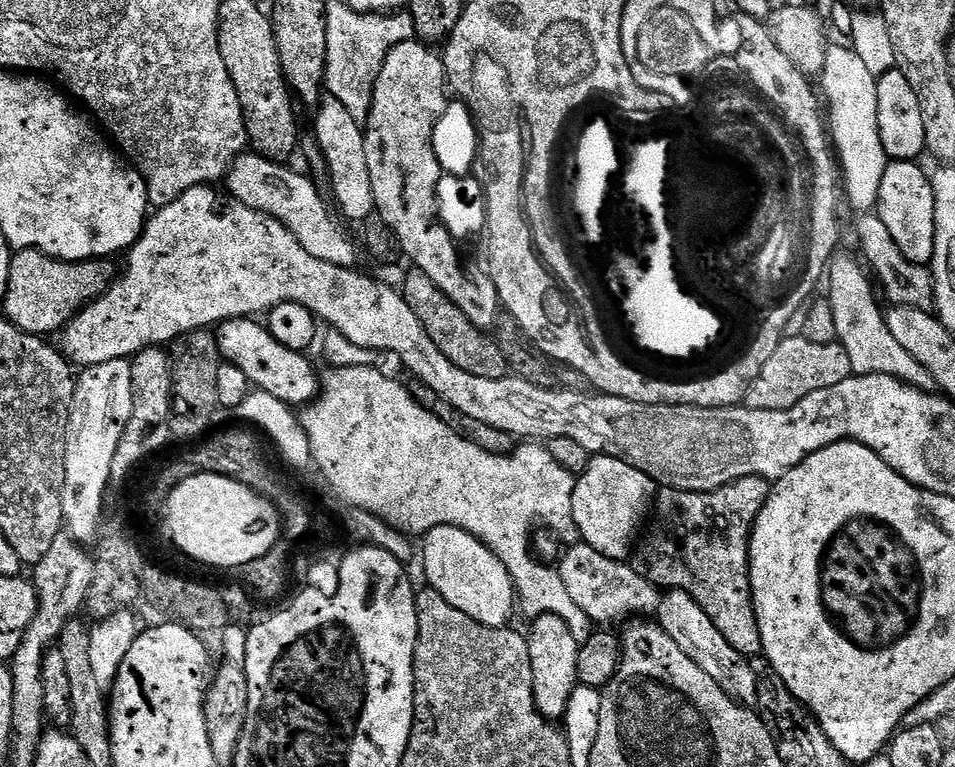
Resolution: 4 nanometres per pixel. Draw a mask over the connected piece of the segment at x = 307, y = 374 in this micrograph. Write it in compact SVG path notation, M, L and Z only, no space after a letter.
M252 318L226 320L219 325L216 341L220 355L246 374L253 389L270 394L289 406L303 406L317 399L321 377L316 376L316 368L307 360L304 352L295 352L280 345L263 323Z

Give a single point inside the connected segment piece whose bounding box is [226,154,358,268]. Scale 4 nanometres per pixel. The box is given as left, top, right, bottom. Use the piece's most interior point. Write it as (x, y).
(292, 199)

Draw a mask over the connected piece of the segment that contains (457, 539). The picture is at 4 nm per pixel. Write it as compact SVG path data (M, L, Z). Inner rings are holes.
M438 526L425 532L424 543L424 576L427 587L432 588L454 610L462 610L462 614L470 614L474 622L482 622L482 626L502 628L518 608L516 587L502 562L488 549L482 541L466 534L466 530L458 530L454 526Z

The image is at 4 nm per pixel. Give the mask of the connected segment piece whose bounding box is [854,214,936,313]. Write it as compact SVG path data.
M864 214L855 221L855 224L854 235L860 243L859 251L864 252L865 258L868 259L867 267L878 284L878 279L880 279L880 284L884 287L883 299L885 301L888 299L887 303L892 306L910 306L914 310L935 313L936 295L932 285L931 271L925 265L910 262L902 255L902 250L898 250L894 238L890 238L890 230L886 230L880 216Z

